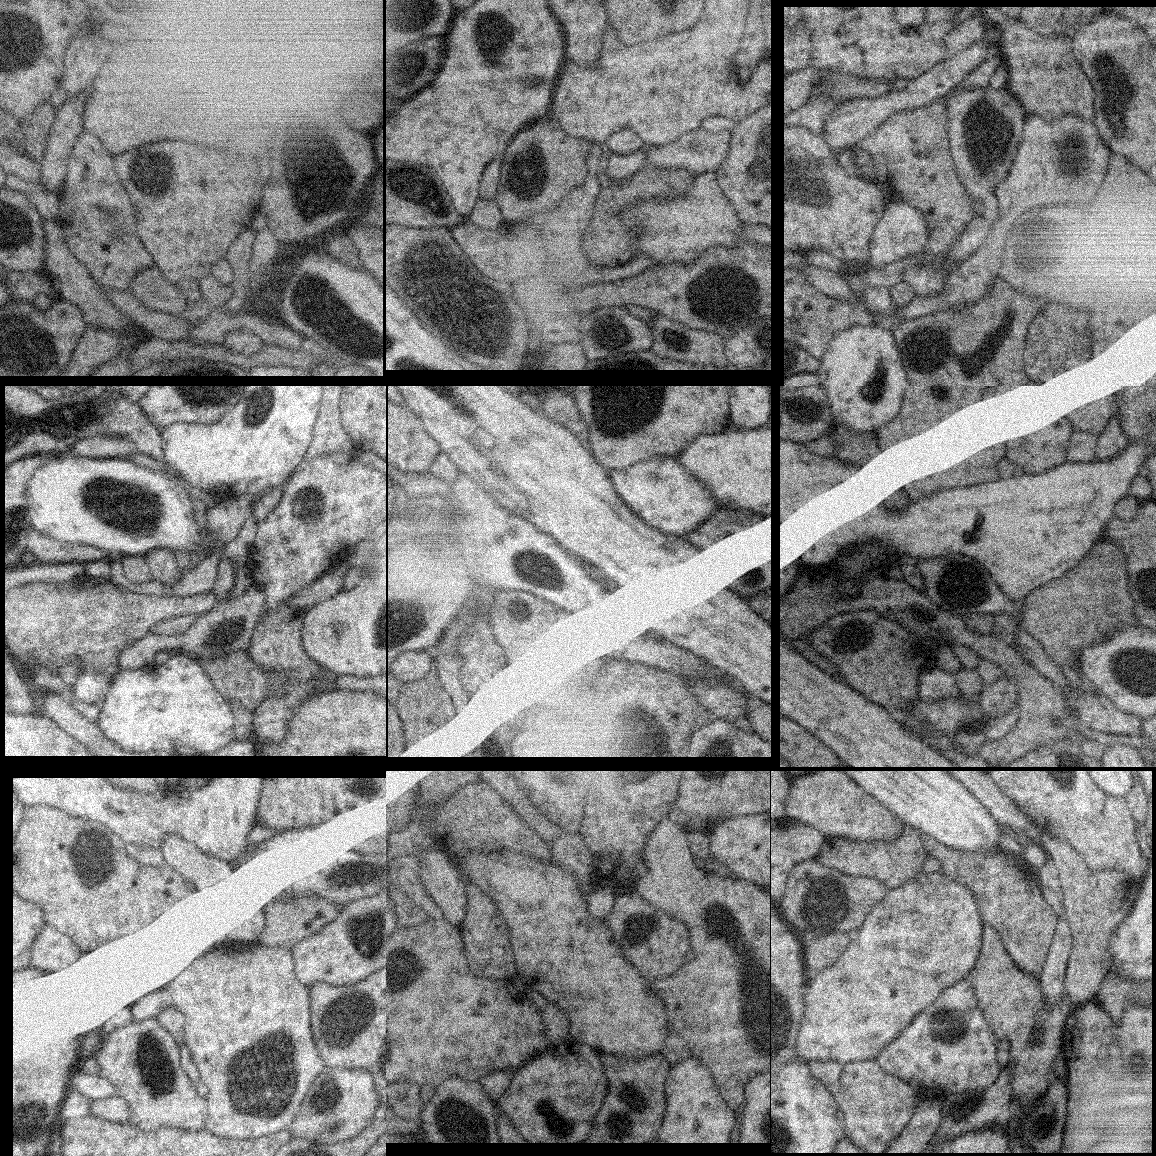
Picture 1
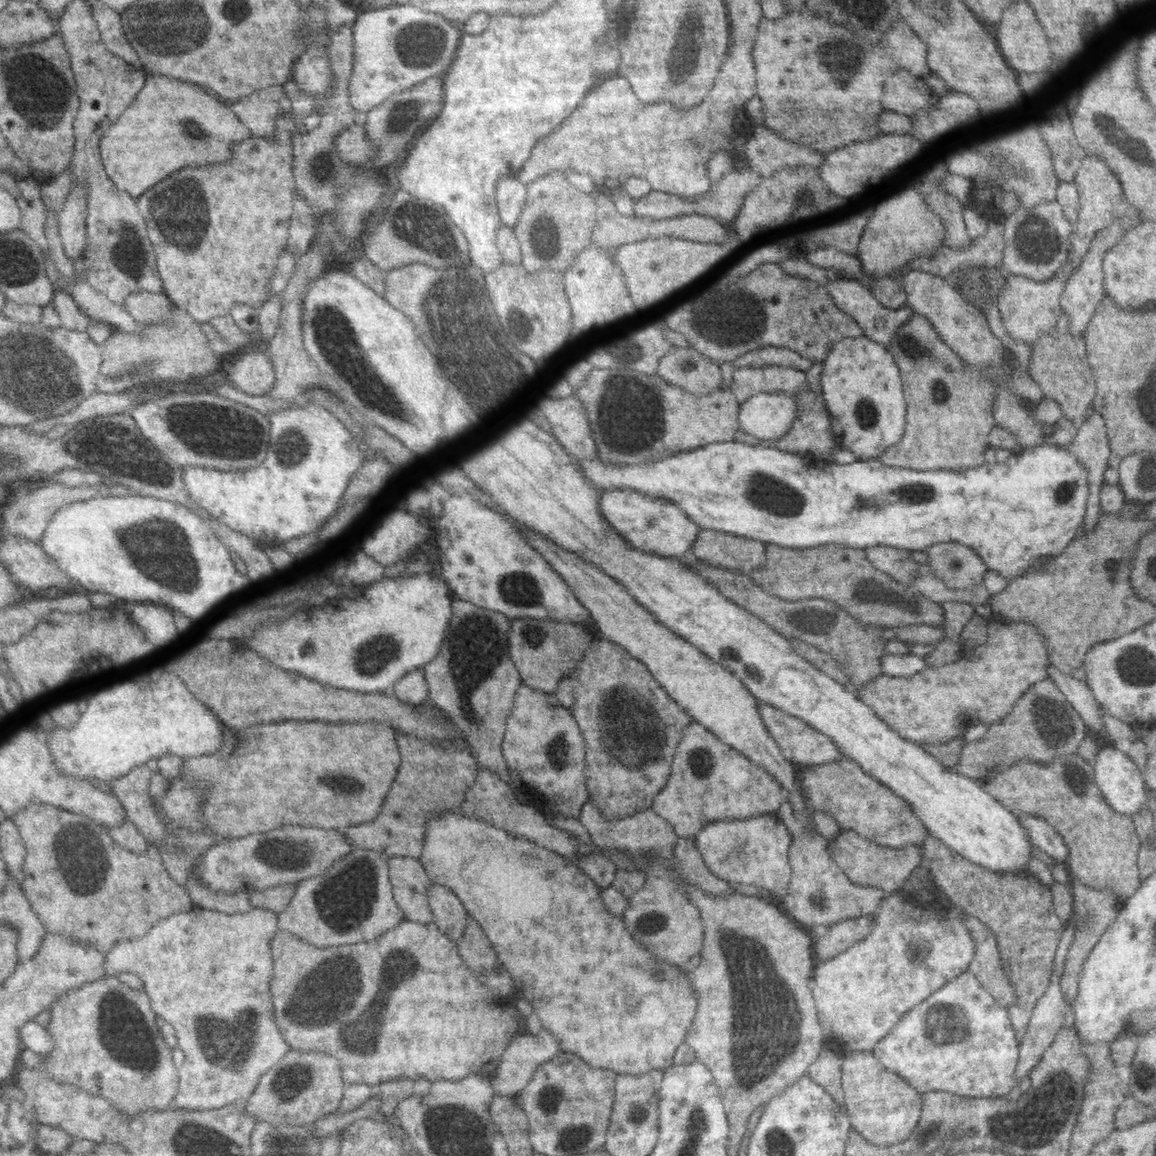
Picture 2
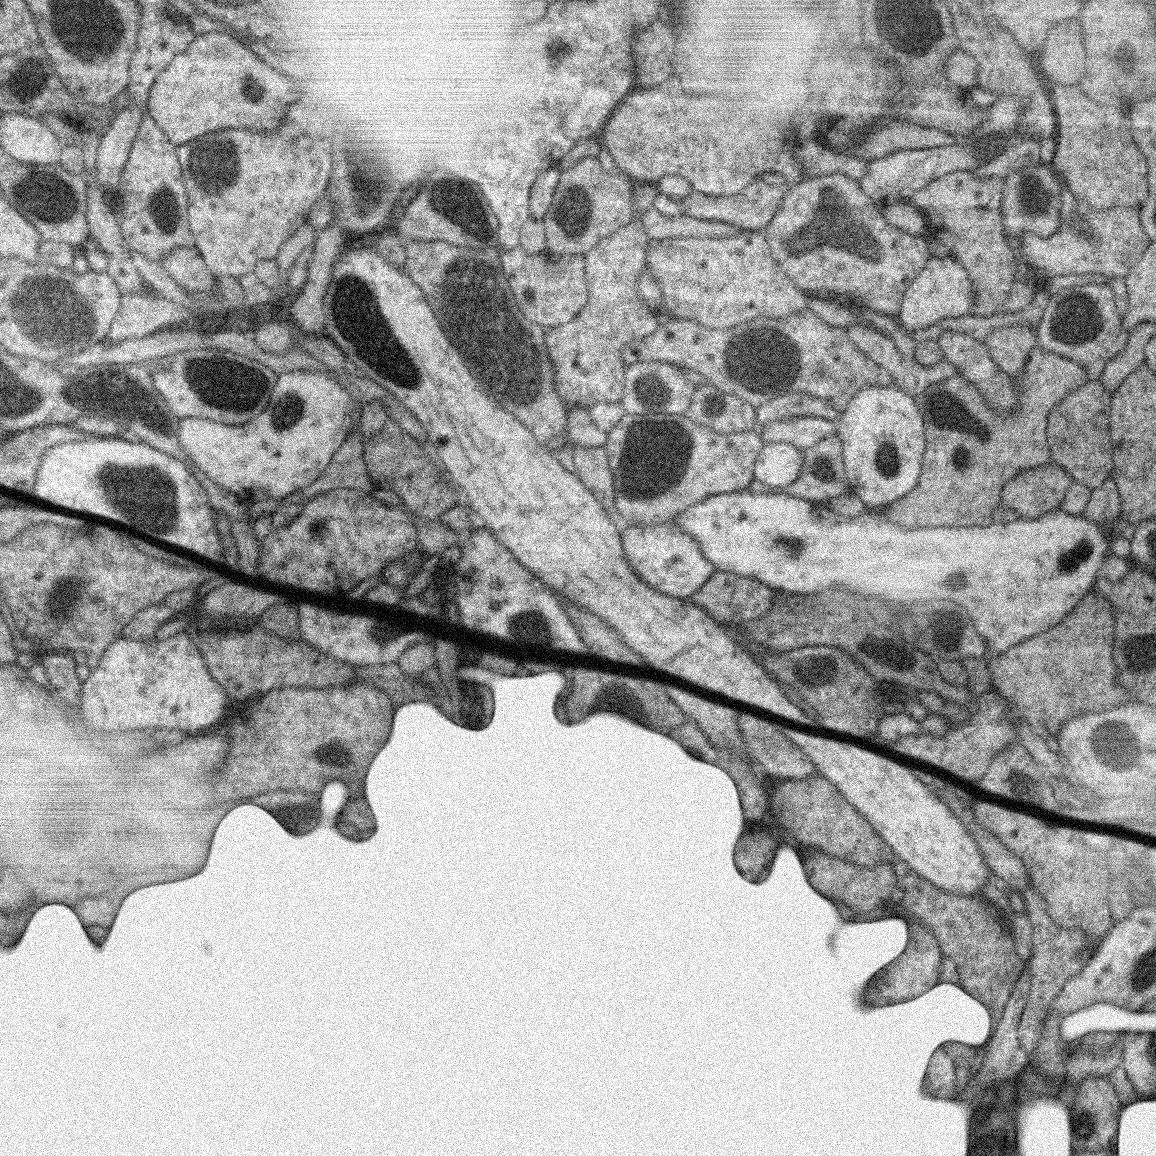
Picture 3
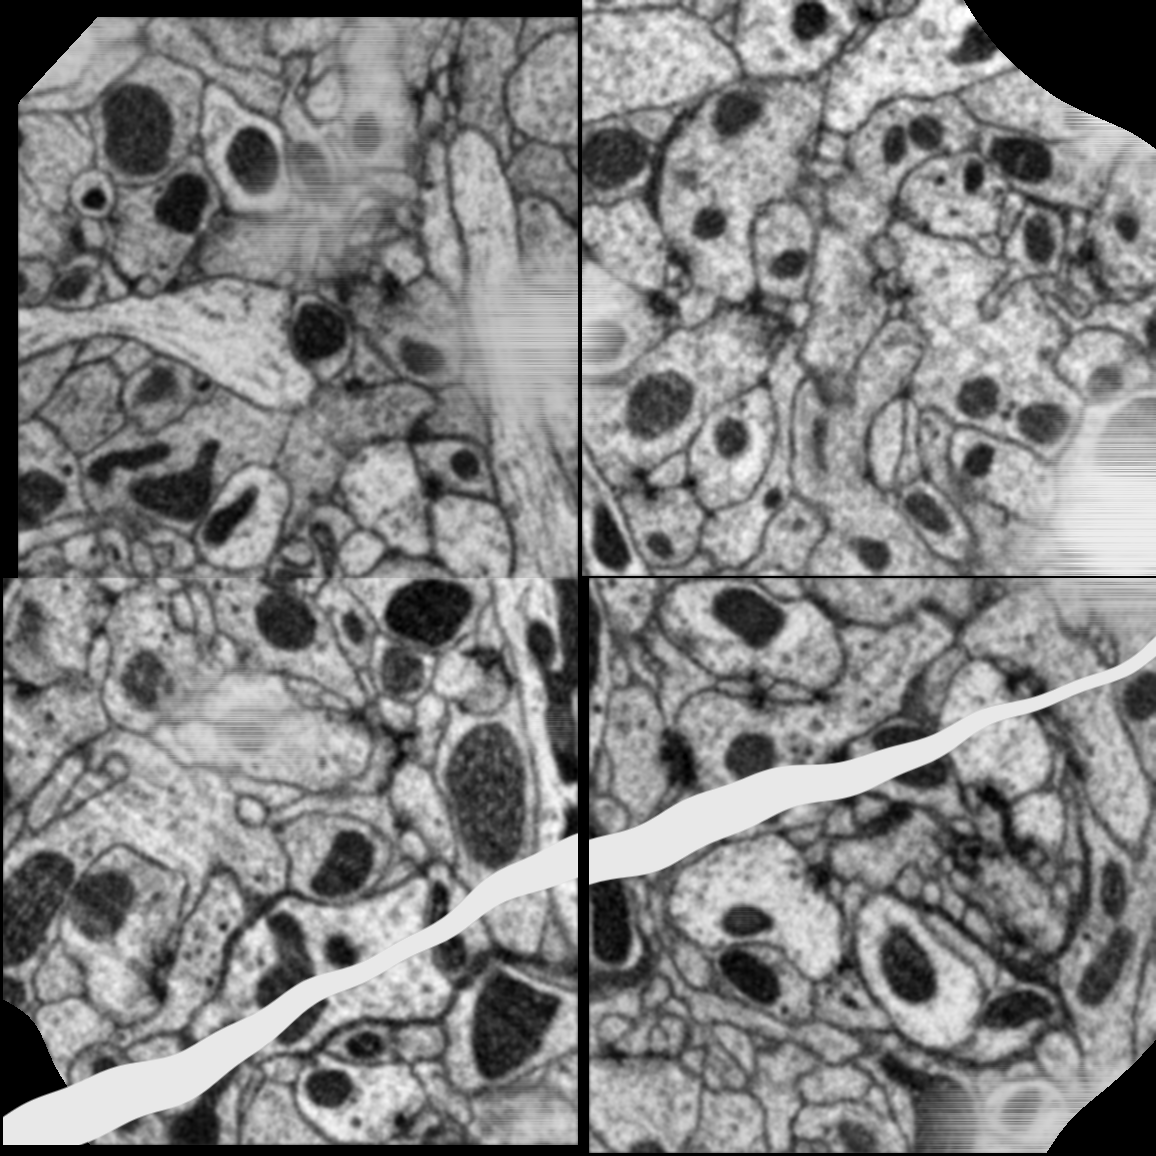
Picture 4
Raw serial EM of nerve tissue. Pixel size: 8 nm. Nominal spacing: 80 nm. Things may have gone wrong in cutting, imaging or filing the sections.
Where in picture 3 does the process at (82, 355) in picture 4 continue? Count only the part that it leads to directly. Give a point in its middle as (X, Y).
(1105, 510)

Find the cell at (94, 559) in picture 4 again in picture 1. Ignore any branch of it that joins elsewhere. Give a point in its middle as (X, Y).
(981, 229)

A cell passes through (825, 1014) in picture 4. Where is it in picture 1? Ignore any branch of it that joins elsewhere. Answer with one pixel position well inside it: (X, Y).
(97, 447)

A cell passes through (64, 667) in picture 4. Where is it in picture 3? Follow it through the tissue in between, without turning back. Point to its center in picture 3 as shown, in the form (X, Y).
(964, 211)

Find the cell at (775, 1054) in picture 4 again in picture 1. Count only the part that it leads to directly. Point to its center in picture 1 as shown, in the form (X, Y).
(78, 285)

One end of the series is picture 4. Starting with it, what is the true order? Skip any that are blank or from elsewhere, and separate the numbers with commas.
4, 1, 3, 2

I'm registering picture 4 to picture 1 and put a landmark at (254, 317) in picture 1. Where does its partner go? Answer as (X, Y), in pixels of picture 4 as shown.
(668, 982)

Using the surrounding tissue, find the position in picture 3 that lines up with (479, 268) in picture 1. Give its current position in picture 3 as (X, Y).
(520, 305)

